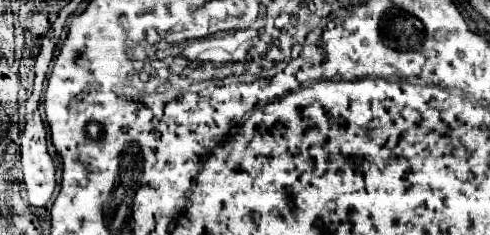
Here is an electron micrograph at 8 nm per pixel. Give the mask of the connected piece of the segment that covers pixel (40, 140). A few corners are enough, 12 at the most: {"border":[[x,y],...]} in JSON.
{"border":[[27,101],[21,165],[29,203],[47,205],[55,191],[55,165],[47,129]]}

